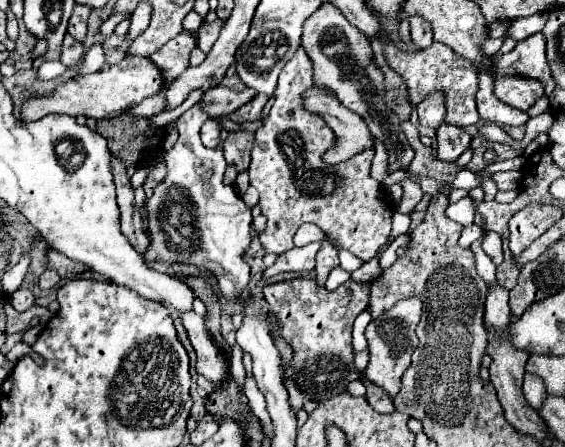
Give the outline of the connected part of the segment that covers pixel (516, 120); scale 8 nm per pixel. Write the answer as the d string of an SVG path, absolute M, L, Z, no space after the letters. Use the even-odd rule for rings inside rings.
M479 72L479 90L477 90L477 110L479 118L495 124L507 124L507 126L523 126L529 116L525 112L513 110L511 106L503 104L493 94L493 74L491 72Z

